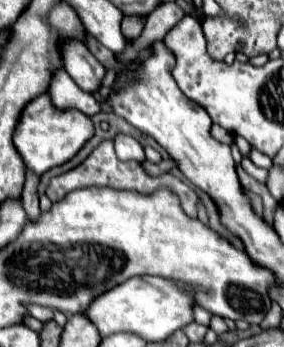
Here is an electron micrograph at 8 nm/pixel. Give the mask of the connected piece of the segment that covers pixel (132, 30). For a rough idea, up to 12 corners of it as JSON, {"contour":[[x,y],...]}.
{"contour":[[125,17],[121,23],[127,41],[141,35],[145,21]]}

